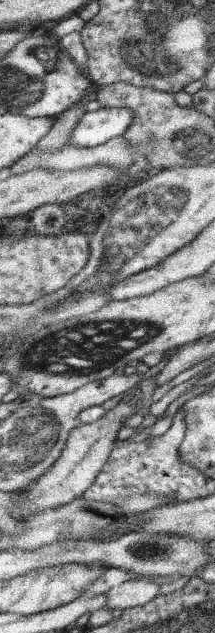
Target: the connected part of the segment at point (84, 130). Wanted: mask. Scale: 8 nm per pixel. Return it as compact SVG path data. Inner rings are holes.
M107 107L87 111L70 134L68 145L84 148L102 145L123 135L132 120L133 111L127 107Z

